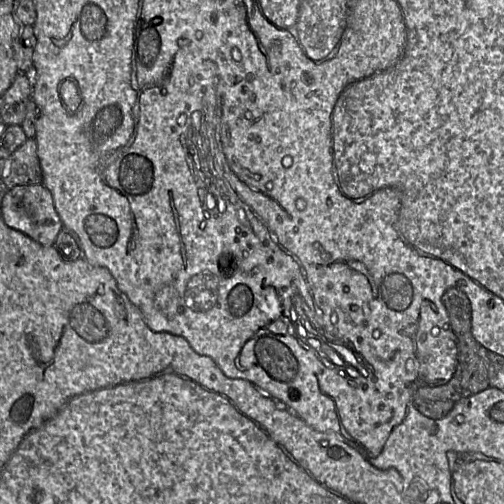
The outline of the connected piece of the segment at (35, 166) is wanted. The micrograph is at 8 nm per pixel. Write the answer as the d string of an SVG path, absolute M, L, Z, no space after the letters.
M28 138L11 154L8 170L1 181L11 189L20 185L42 184L42 179L36 140Z

